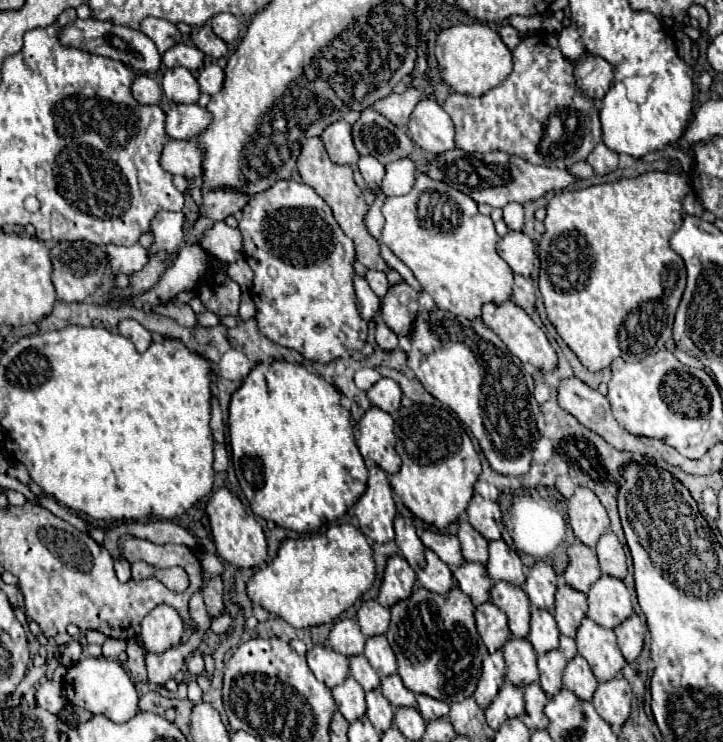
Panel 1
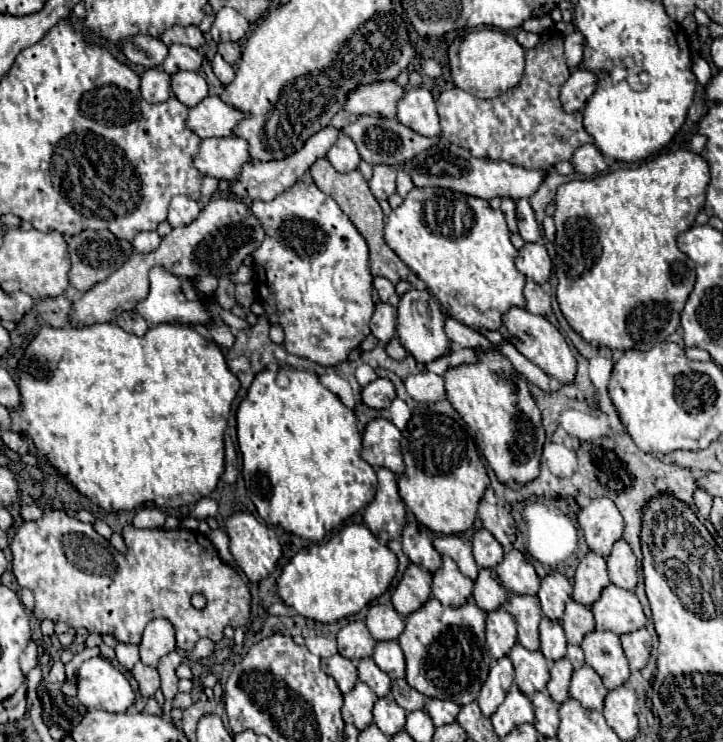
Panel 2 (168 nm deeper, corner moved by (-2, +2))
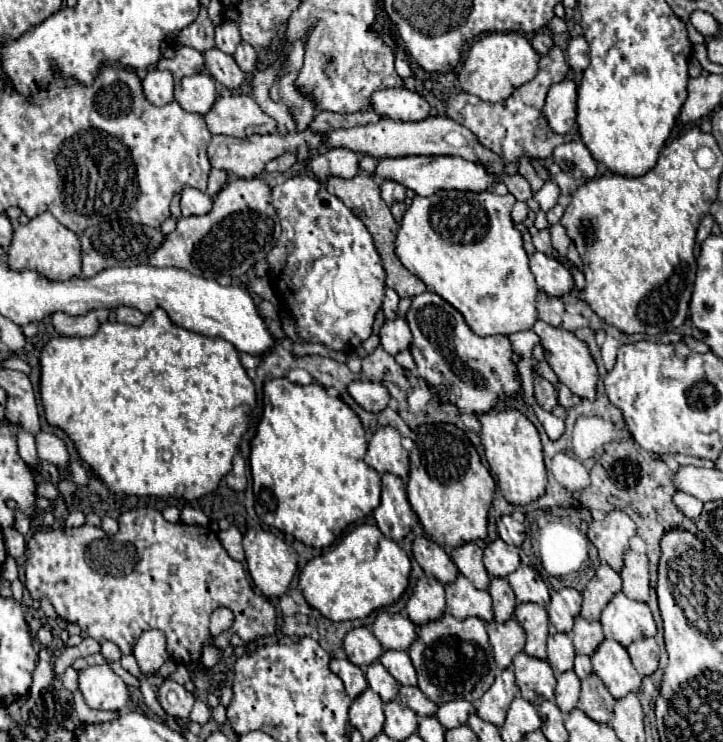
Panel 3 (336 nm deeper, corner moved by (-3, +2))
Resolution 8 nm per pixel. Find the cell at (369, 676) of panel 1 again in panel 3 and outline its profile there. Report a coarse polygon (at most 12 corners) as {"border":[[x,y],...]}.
{"border":[[381,662],[367,668],[367,682],[383,702],[395,700],[401,684]]}

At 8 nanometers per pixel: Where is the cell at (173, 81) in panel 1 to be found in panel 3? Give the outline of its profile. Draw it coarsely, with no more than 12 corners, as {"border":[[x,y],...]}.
{"border":[[193,74],[175,86],[187,112],[205,116],[217,100],[213,78]]}

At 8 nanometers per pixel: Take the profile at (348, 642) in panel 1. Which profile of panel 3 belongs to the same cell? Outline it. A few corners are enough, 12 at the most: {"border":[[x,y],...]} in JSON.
{"border":[[365,626],[345,636],[347,660],[359,668],[373,664],[383,646]]}

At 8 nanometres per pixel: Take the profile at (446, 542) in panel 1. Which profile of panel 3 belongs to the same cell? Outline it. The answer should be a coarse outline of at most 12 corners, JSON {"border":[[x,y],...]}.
{"border":[[475,542],[451,550],[459,572],[477,590],[487,590],[483,550]]}

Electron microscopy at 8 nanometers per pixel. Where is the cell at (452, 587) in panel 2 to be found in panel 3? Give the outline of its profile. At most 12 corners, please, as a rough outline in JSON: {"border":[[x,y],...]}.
{"border":[[463,574],[447,584],[447,612],[457,620],[493,620],[489,592]]}

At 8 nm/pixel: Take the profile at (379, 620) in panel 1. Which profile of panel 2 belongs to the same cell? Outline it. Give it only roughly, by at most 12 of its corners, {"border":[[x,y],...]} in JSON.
{"border":[[390,604],[370,606],[366,626],[376,642],[396,640],[402,616]]}

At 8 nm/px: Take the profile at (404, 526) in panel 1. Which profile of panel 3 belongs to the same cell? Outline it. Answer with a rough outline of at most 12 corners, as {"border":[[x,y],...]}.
{"border":[[415,538],[413,556],[425,574],[443,584],[459,570],[445,548]]}

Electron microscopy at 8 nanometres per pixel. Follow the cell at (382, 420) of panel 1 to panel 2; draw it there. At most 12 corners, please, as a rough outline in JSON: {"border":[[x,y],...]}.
{"border":[[386,418],[370,420],[362,458],[372,468],[402,474],[400,430]]}

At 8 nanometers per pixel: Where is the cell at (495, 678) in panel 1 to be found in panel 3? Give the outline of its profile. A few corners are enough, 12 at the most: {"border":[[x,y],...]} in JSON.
{"border":[[505,668],[475,702],[477,716],[503,726],[519,694],[513,668]]}

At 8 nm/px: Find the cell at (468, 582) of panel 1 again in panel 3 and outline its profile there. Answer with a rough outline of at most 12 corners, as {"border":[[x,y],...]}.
{"border":[[491,578],[489,594],[497,622],[515,612],[515,594],[505,578]]}

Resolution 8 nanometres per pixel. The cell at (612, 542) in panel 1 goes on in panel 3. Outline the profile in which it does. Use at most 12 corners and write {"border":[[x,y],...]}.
{"border":[[629,550],[623,594],[637,602],[649,600],[649,560]]}

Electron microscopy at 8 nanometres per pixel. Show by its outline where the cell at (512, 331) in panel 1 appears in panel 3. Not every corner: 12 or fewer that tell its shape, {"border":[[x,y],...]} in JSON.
{"border":[[533,330],[553,372],[579,398],[595,400],[599,372],[573,332]]}

